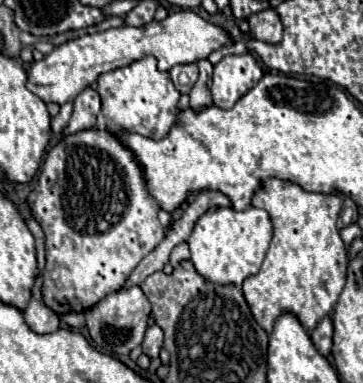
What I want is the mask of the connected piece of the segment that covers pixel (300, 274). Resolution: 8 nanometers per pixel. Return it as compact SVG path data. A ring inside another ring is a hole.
M269 179L253 197L253 207L269 213L275 227L273 241L257 275L243 281L243 295L255 321L271 333L273 323L283 313L293 313L311 333L327 317L345 285L347 249L341 241L337 219L341 213L341 195L307 193L301 187Z

